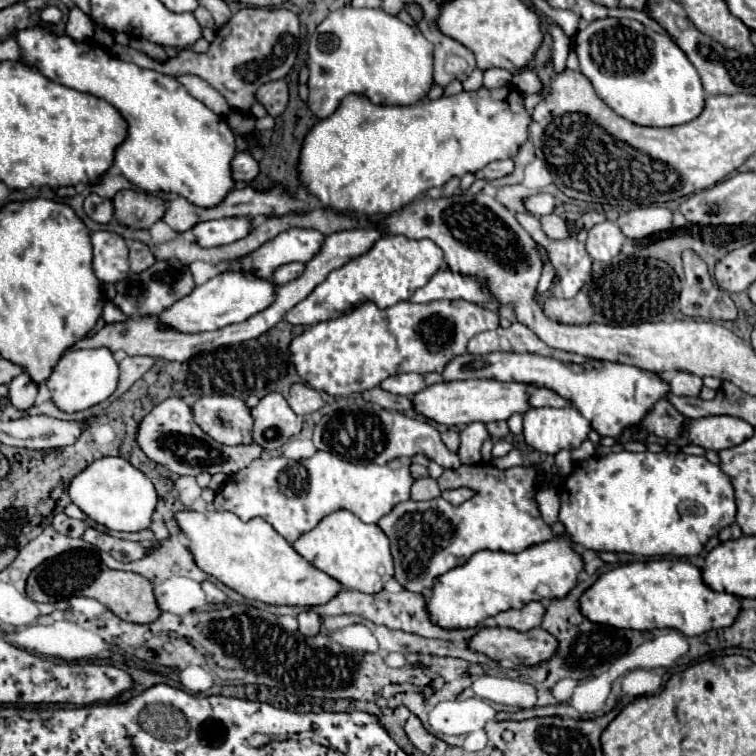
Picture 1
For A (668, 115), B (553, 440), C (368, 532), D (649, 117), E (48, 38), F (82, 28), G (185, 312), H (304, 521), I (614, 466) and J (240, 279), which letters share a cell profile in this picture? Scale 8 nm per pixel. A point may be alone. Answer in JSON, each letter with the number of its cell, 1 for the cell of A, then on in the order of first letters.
{"A":1,"B":2,"C":3,"D":1,"E":4,"F":5,"G":6,"H":7,"I":8,"J":6}

